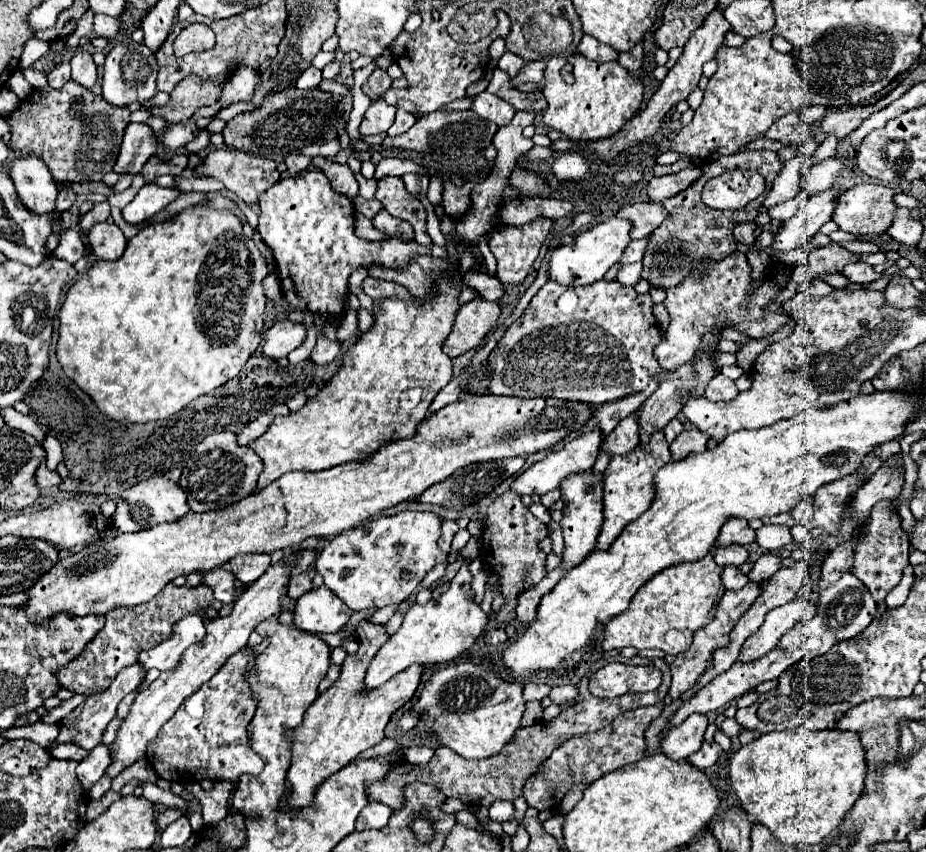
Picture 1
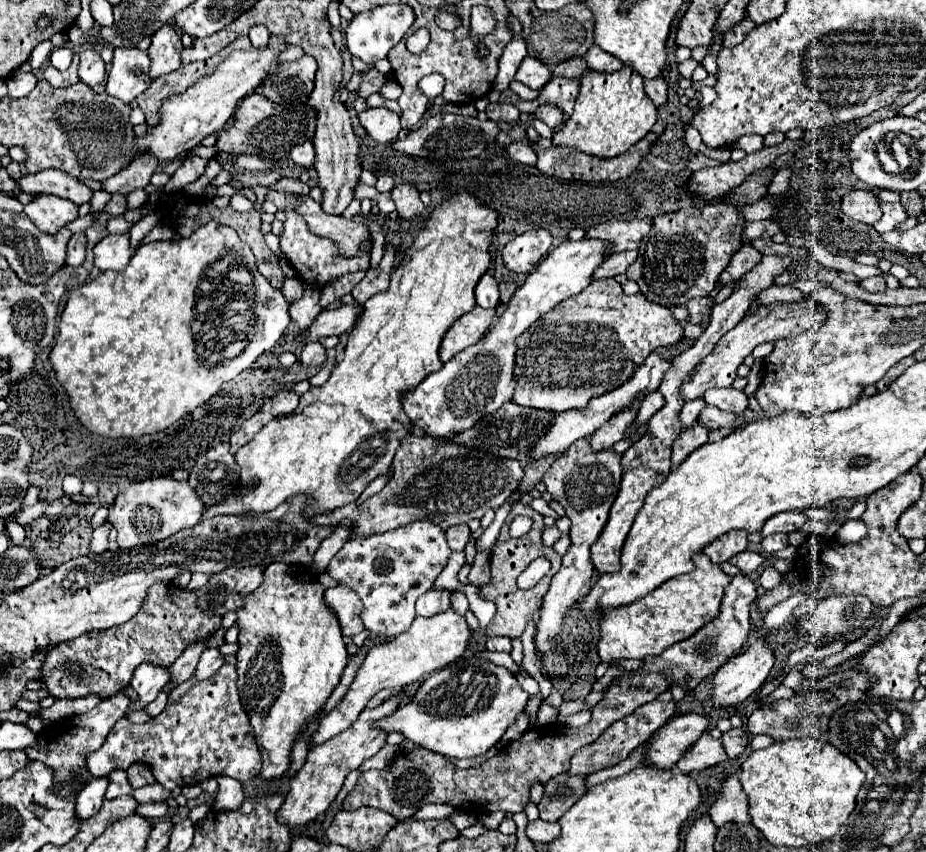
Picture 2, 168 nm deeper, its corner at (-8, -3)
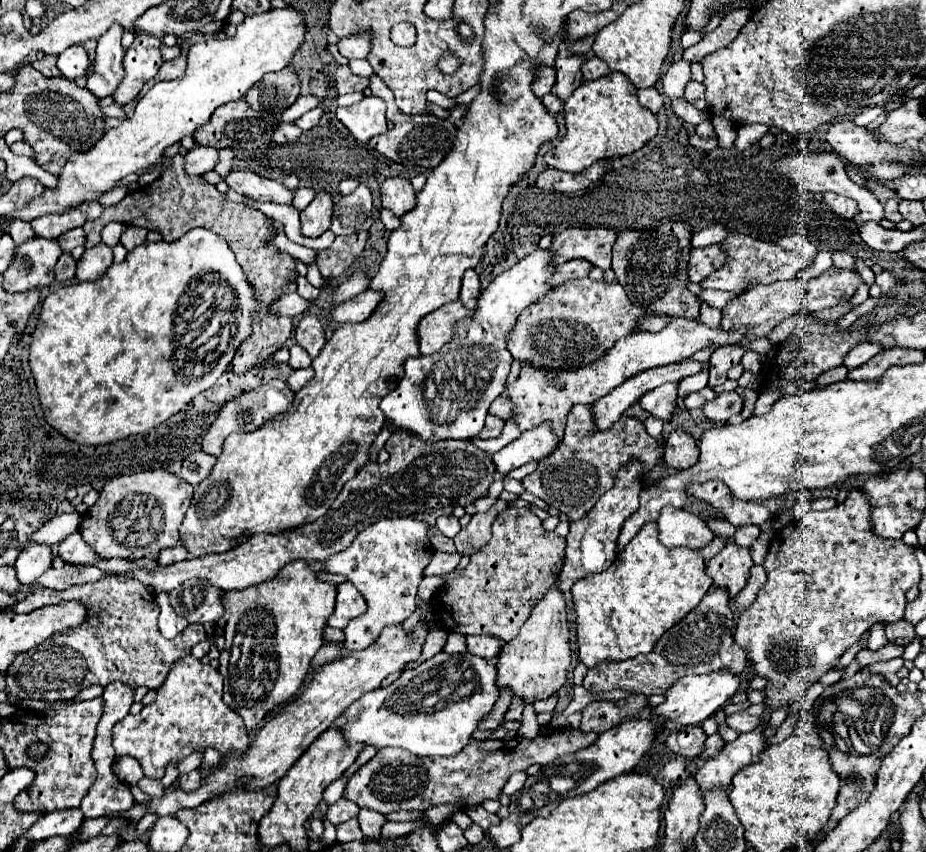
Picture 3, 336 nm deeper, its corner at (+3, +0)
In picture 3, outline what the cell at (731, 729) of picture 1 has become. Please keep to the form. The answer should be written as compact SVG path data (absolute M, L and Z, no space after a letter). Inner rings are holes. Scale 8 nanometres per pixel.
M719 734L707 736L707 740L705 740L705 750L701 752L701 758L711 758L711 756L719 754L723 746L725 746L725 742L723 742L723 738L721 738Z

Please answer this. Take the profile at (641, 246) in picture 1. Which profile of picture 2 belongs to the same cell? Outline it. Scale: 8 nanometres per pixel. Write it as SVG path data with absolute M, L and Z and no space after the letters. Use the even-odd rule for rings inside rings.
M622 251L622 253L610 255L610 259L606 259L606 263L602 263L602 267L598 269L598 275L594 279L616 277L620 273L626 273L630 263L634 263L636 257L638 257L638 251Z

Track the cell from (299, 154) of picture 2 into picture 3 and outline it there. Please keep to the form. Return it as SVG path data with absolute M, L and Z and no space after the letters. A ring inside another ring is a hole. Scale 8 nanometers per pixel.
M279 122L279 124L275 126L275 130L273 130L273 140L275 140L275 142L277 142L277 140L281 140L281 142L285 142L285 140L297 140L299 134L301 134L301 130L299 130L295 124Z

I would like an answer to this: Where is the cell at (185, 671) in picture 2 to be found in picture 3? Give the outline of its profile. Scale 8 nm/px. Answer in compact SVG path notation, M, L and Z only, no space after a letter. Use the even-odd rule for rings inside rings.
M185 656L183 660L177 660L171 666L171 672L167 674L167 680L163 682L163 686L157 690L157 700L149 706L145 706L137 716L127 714L123 720L119 720L113 726L113 746L117 756L133 756L141 768L143 774L147 778L163 778L165 774L165 766L171 760L179 760L183 758L187 752L191 754L193 750L205 750L205 748L215 748L221 756L231 754L235 750L247 750L249 746L249 734L247 728L243 724L243 720L239 718L239 714L235 710L231 710L225 702L223 702L223 676L219 676L219 672L215 668L211 668L209 664L203 664L201 660L193 658L193 656Z

